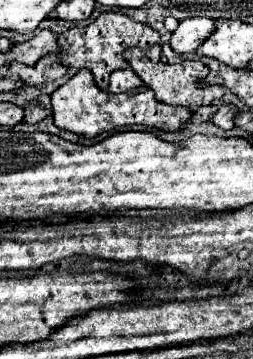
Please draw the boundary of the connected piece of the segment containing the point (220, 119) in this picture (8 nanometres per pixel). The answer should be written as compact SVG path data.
M223 104L211 118L211 122L223 130L231 130L235 124L233 124L233 116L235 116L237 108L233 104Z

